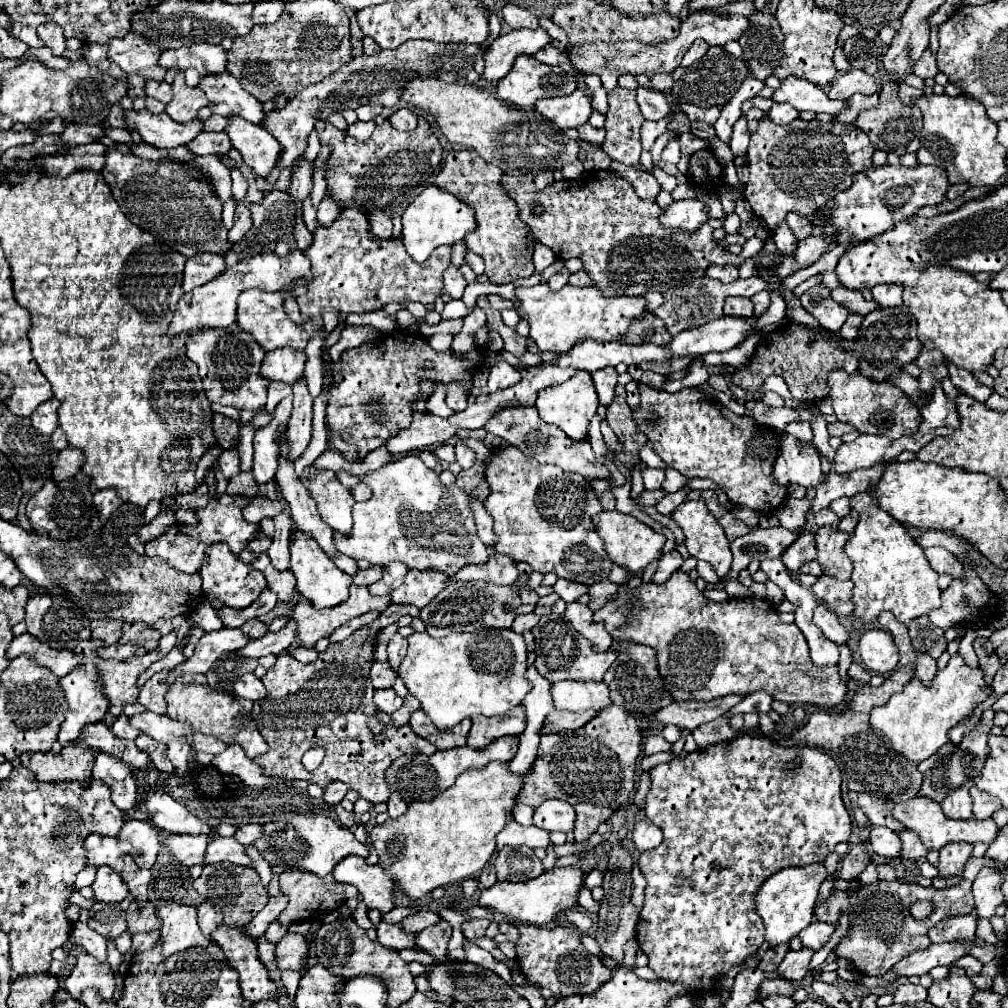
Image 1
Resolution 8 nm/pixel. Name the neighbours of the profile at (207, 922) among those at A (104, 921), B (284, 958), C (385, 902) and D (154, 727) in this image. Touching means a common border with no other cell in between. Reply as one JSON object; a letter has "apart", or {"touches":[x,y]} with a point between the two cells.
{"A":"apart","B":"apart","C":"apart","D":"apart"}

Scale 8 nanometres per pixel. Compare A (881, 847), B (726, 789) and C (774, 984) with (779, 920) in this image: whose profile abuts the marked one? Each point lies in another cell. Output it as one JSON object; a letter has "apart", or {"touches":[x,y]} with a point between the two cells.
{"A":"apart","B":{"touches":[762,884]},"C":"apart"}

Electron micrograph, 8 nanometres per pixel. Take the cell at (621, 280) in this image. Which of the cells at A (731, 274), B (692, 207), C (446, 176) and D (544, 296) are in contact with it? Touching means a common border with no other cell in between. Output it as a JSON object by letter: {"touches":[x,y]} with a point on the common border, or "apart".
{"A":{"touches":[720,264]},"B":{"touches":[675,227]},"C":{"touches":[517,207]},"D":{"touches":[614,296]}}

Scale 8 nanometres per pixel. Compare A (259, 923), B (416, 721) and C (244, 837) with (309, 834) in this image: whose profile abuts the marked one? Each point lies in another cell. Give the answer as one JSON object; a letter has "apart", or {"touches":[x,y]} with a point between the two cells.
{"A":"apart","B":"apart","C":{"touches":[260,836]}}

